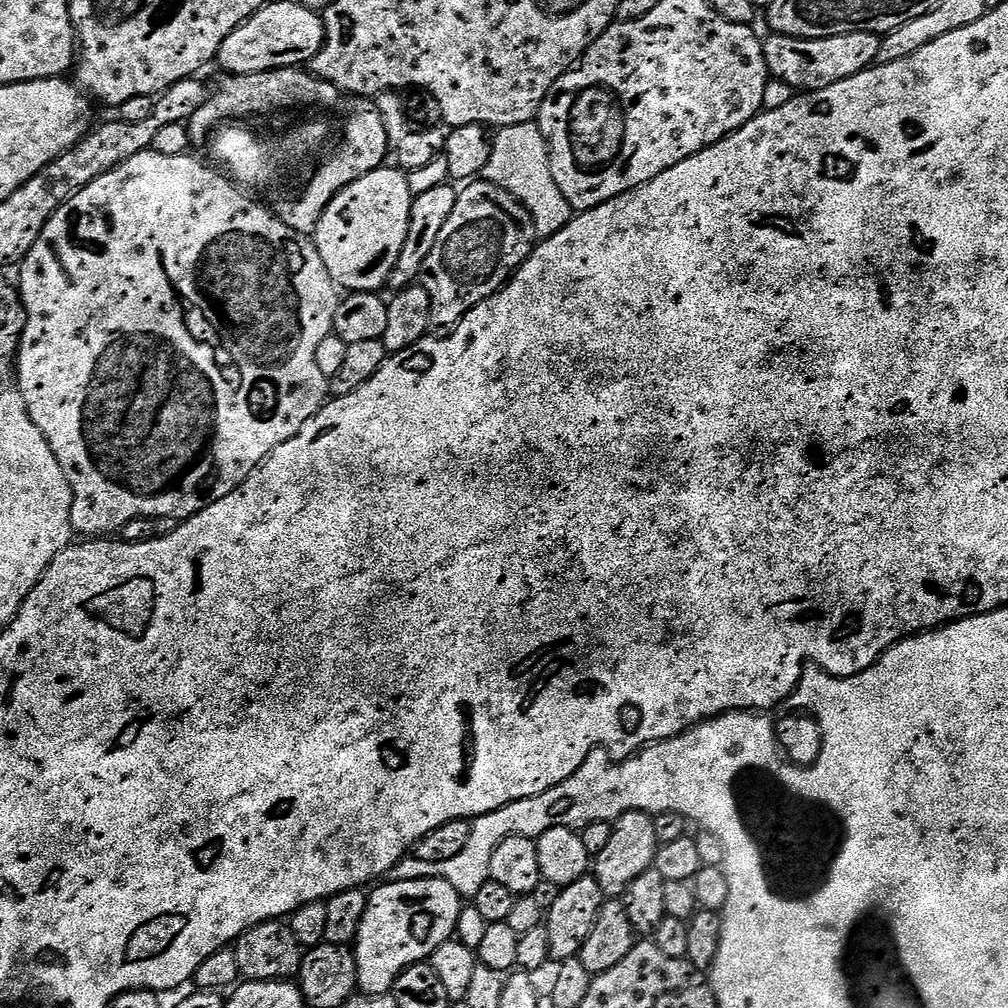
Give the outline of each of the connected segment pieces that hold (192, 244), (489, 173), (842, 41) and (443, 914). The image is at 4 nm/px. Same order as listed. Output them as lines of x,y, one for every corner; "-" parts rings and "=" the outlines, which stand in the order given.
151,150
134,154
134,158
130,158
117,168
112,168
98,178
94,178
94,182
90,182
85,188
78,190
62,206
58,206
58,210
52,215
50,222
46,222
42,234
38,234
38,240
34,242
34,246
30,246
30,252
26,254
26,258
21,260
18,265
18,271
20,271
18,291
20,303
24,306
24,333
20,336
20,346
14,361
14,377
16,376
17,382
20,383
17,384
18,391
26,402
26,410
30,414
34,426
38,426
38,430
42,430
50,450
56,456
58,466
62,466
62,474
72,491
72,513
70,514
72,530
73,533
79,535
81,532
81,537
100,538
105,534
119,533
126,526
126,522
137,518
159,518
161,520
174,518
177,522
190,519
194,514
202,511
207,504
218,502
218,498
226,498
226,494
239,488
244,479
274,449
298,435
302,426
306,426
306,422
310,422
310,418
314,418
314,414
318,414
329,399
328,381
330,378
326,374
322,374
322,370
318,367
318,346
322,343
322,338
333,335
334,314
336,307
340,305
338,285
330,278
315,243
305,233
290,230
290,226
286,226
286,222
282,222
271,207
263,208
258,201
251,200
247,196
249,193
243,187
233,183
223,171
220,172
207,168
202,161
195,160
192,154
175,156
174,154
158,154
=
539,123
515,124
499,129
492,141
490,162
486,162
482,176
518,198
522,206
526,206
526,210
532,215
537,237
547,238
558,234
558,230
572,221
574,209
570,202
566,202
562,190
558,190
558,182
554,182
548,161
548,144
540,132
=
851,32
830,38
794,38
768,34
763,37
763,41
769,77
781,80
800,94
826,90
826,86
834,86
834,82
862,74
877,63
880,49
880,36
875,32
=
445,880
384,882
376,887
368,892
368,909
354,941
356,982
363,995
387,996
406,969
425,963
438,946
455,937
462,898

